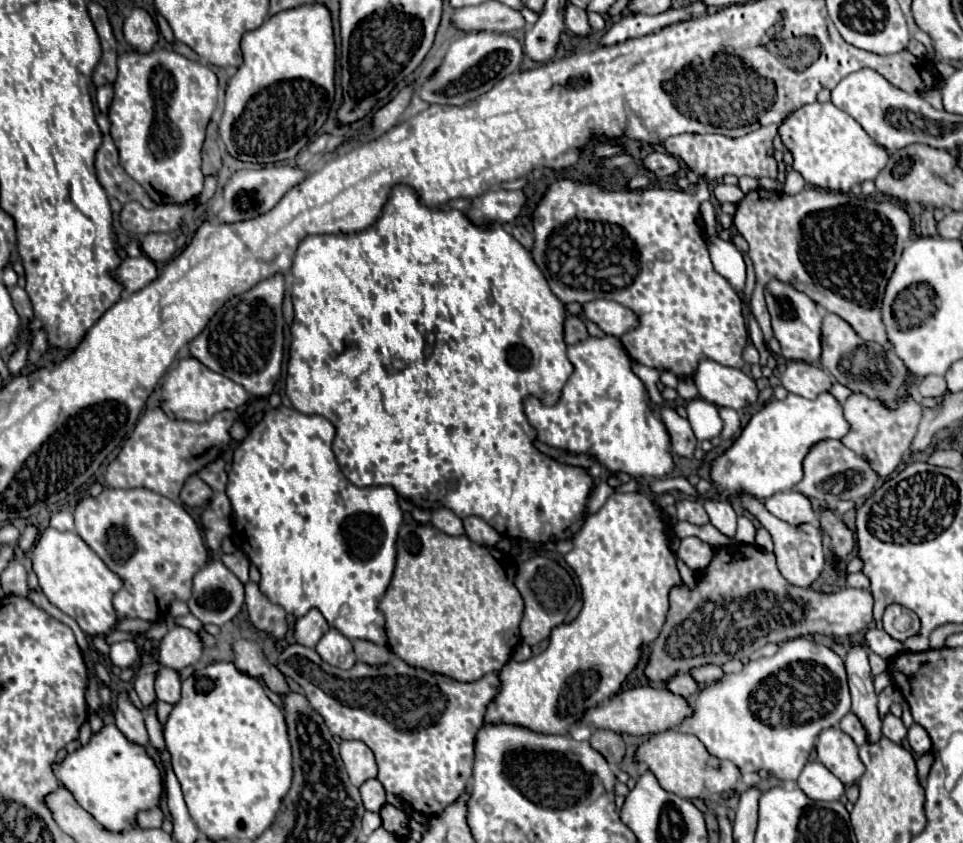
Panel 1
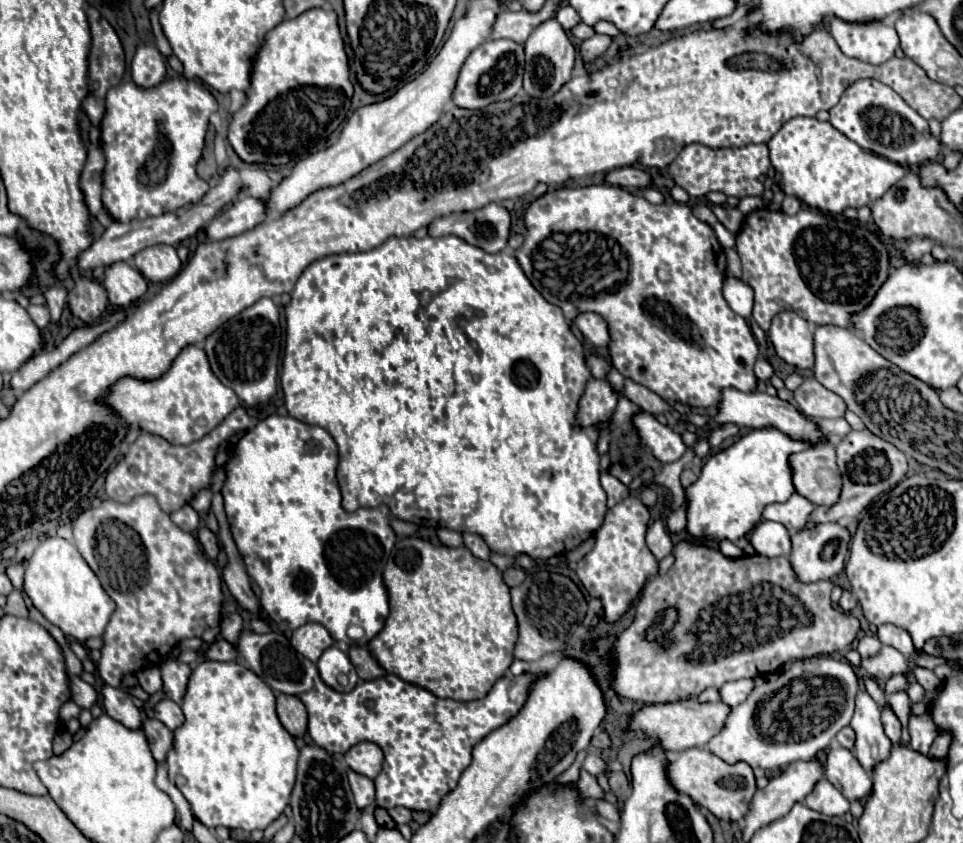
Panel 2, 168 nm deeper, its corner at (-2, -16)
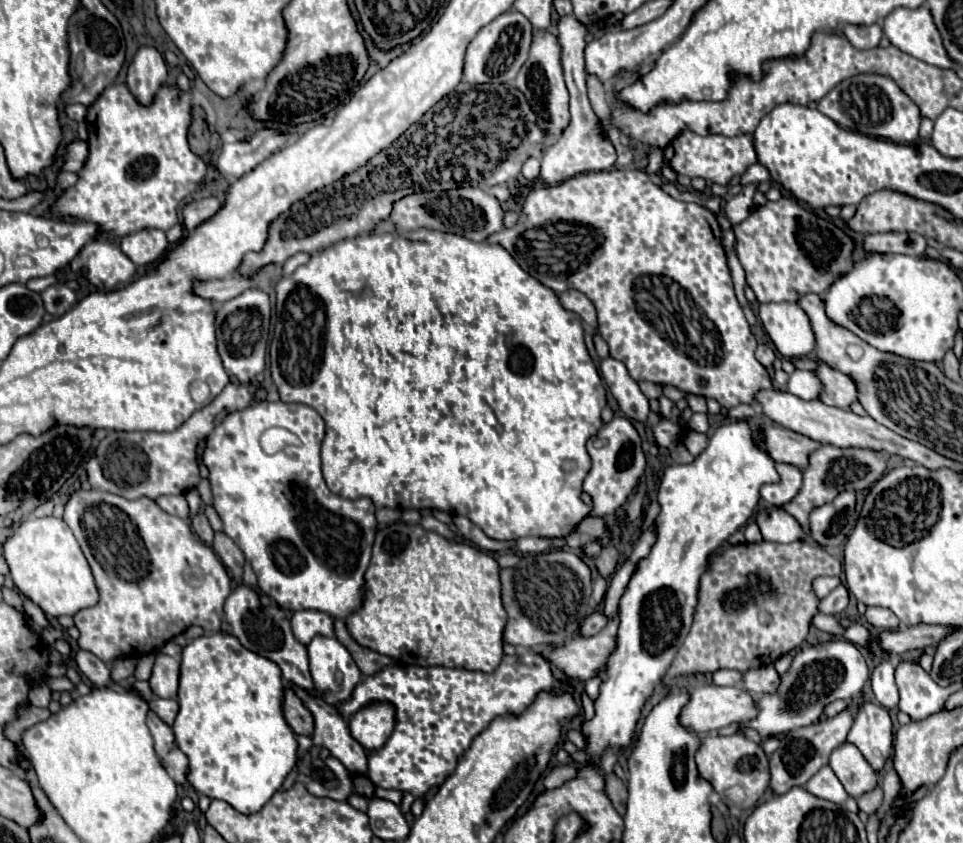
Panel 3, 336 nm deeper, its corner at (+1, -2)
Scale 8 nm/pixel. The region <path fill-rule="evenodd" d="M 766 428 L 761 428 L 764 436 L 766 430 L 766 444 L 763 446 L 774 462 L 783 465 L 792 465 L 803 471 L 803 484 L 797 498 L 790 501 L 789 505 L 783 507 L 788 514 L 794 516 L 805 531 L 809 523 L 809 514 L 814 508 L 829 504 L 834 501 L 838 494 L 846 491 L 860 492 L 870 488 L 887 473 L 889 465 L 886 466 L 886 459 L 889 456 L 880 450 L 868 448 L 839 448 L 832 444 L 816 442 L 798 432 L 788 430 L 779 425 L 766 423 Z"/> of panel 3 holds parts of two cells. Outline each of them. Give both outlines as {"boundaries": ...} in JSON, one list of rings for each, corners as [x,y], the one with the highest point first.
{"boundaries":[[[[766,424],[766,428],[761,428],[763,436],[766,430],[766,444],[763,442],[763,446],[774,462],[796,466],[801,471],[807,470],[811,454],[819,450],[822,443],[782,426]]],[[[823,444],[819,450],[811,454],[809,459],[810,465],[807,470],[803,470],[803,484],[797,498],[783,507],[788,514],[798,520],[805,531],[809,523],[809,514],[814,508],[829,504],[842,492],[856,493],[870,488],[882,476],[885,476],[889,468],[889,465],[886,466],[886,459],[889,460],[886,452],[868,448],[839,448],[832,444]]]]}

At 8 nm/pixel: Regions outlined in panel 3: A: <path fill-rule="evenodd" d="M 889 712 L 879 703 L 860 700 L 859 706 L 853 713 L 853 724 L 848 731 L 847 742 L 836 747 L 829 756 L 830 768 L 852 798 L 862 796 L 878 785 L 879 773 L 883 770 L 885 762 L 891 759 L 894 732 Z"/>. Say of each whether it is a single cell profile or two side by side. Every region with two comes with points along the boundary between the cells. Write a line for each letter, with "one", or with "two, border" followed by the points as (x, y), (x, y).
A: two, border (847, 742), (852, 744), (865, 760), (879, 772)

